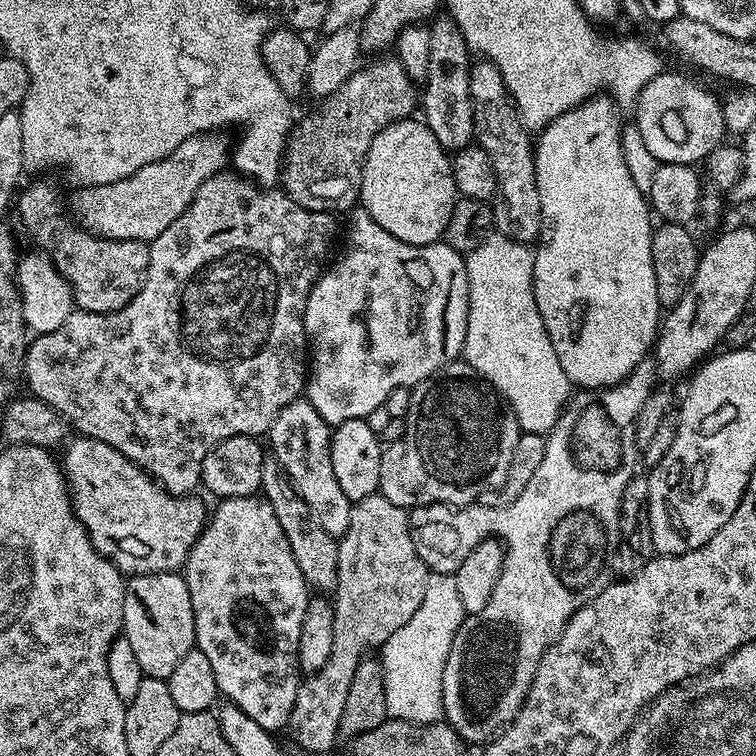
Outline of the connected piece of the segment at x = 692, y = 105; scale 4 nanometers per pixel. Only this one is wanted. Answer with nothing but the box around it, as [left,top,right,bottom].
[634,70,726,165]

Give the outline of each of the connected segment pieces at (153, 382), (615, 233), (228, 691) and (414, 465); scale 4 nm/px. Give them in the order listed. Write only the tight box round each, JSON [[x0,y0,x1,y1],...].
[[22,174,336,496],[532,94,662,389],[182,495,310,734],[379,362,520,510]]

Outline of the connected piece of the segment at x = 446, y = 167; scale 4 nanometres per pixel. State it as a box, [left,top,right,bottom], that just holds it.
[359,118,457,246]

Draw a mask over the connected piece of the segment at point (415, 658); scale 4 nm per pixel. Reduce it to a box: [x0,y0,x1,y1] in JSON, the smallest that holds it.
[378,575,465,724]

